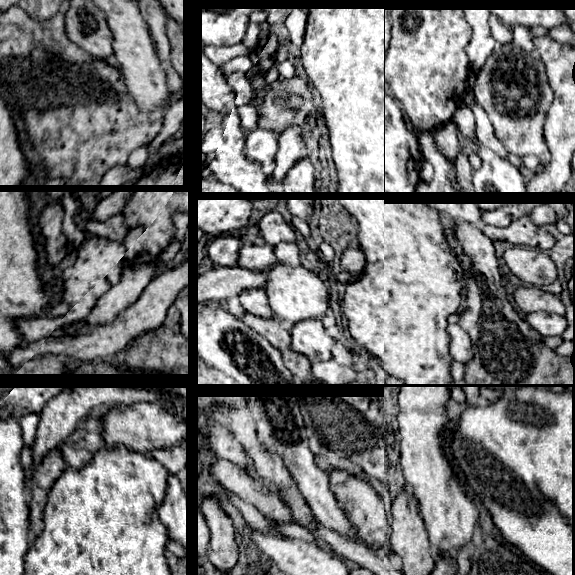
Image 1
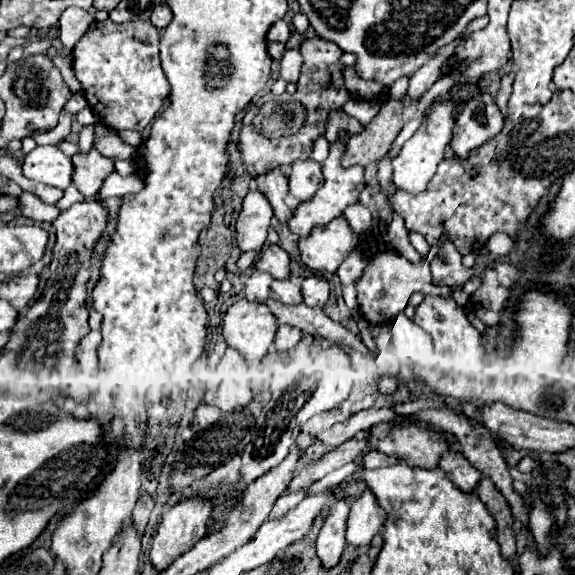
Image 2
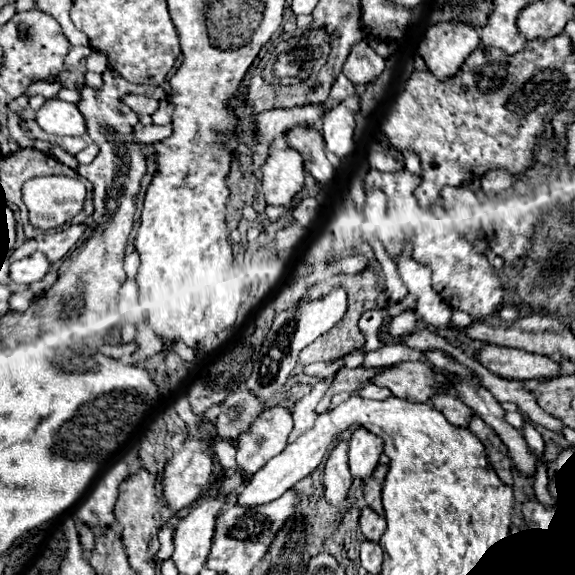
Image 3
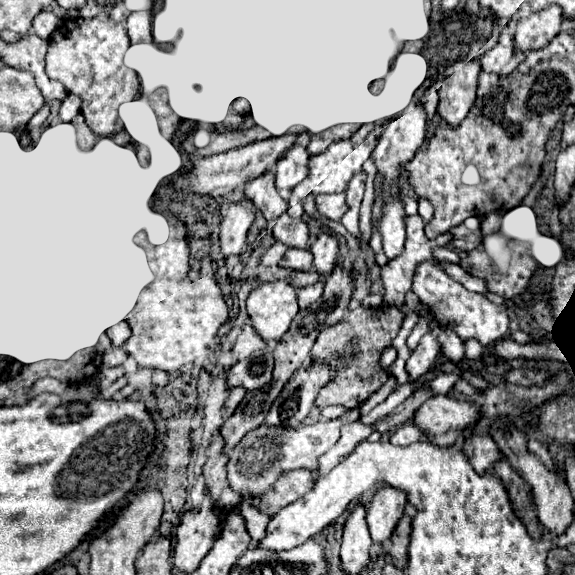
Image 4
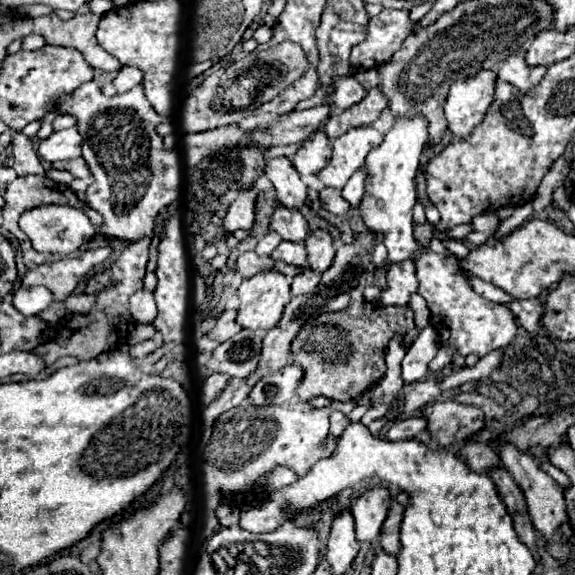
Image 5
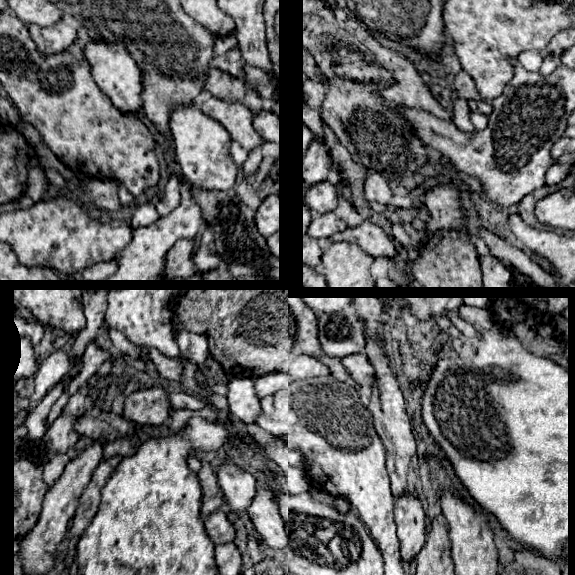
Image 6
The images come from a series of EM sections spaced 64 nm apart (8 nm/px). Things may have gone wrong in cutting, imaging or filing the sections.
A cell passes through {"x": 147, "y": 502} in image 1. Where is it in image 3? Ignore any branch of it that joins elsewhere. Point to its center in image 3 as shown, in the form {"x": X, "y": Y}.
{"x": 447, "y": 512}

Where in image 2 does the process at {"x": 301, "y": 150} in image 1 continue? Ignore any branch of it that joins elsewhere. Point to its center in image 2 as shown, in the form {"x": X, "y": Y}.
{"x": 273, "y": 185}

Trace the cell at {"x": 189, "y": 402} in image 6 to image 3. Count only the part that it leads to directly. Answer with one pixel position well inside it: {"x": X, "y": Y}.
{"x": 372, "y": 392}

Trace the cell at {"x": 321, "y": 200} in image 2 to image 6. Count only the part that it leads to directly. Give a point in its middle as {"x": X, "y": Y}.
{"x": 234, "y": 118}

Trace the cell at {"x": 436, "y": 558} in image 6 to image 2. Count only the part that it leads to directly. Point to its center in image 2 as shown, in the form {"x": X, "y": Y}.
{"x": 120, "y": 566}

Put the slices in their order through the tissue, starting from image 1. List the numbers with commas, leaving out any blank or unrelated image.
1, 2, 3, 4, 5, 6

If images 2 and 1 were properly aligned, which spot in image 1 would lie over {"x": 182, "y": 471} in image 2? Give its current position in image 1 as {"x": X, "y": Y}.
{"x": 369, "y": 454}

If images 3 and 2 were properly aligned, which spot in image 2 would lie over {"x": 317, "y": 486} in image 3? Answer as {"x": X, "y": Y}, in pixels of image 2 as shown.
{"x": 306, "y": 557}

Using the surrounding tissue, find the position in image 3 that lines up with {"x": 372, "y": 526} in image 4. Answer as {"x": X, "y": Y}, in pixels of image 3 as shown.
{"x": 352, "y": 470}

